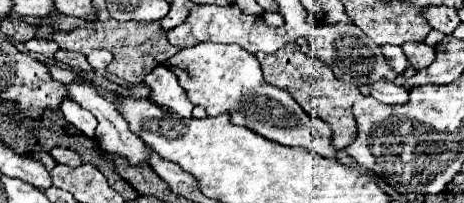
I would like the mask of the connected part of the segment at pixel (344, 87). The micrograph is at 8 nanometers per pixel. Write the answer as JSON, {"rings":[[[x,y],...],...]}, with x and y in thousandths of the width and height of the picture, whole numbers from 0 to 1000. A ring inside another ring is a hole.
{"rings":[[[619,212],[614,232],[606,232],[588,271],[558,261],[554,291],[558,291],[558,320],[567,340],[567,389],[580,419],[619,448],[666,557],[666,576],[692,586],[713,626],[718,724],[744,734],[748,714],[761,704],[761,675],[769,675],[769,606],[765,606],[765,576],[756,557],[756,527],[765,498],[774,498],[782,478],[778,448],[769,438],[769,419],[748,419],[748,409],[722,389],[713,340],[700,310],[653,271],[644,251],[640,212]]]}

